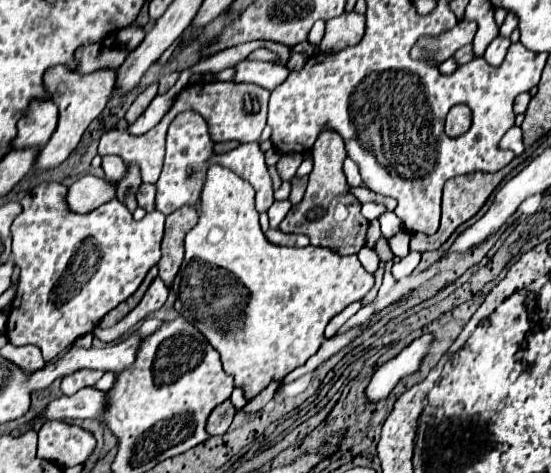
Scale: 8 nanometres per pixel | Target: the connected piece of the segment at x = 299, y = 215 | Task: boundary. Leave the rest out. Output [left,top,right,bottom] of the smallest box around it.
[279,131,369,255]

